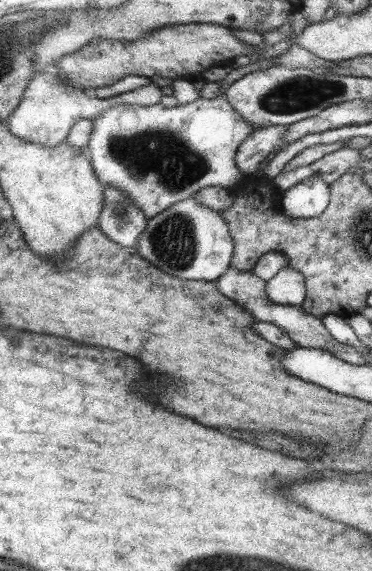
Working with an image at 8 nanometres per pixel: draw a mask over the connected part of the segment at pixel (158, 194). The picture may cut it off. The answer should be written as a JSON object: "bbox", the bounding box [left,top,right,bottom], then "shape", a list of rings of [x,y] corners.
{"bbox":[85,58,275,218],"shape":[[[270,58],[231,69],[220,81],[221,94],[211,100],[194,96],[189,103],[173,107],[163,108],[158,103],[153,106],[117,104],[117,106],[105,108],[90,121],[90,131],[85,146],[95,177],[101,185],[122,190],[147,218],[155,216],[173,203],[193,196],[201,188],[219,186],[225,189],[235,186],[245,178],[239,173],[234,162],[237,147],[257,128],[252,127],[233,111],[224,97],[224,90],[235,80],[239,80],[241,76],[259,70],[267,70],[274,64],[275,58]]]}

